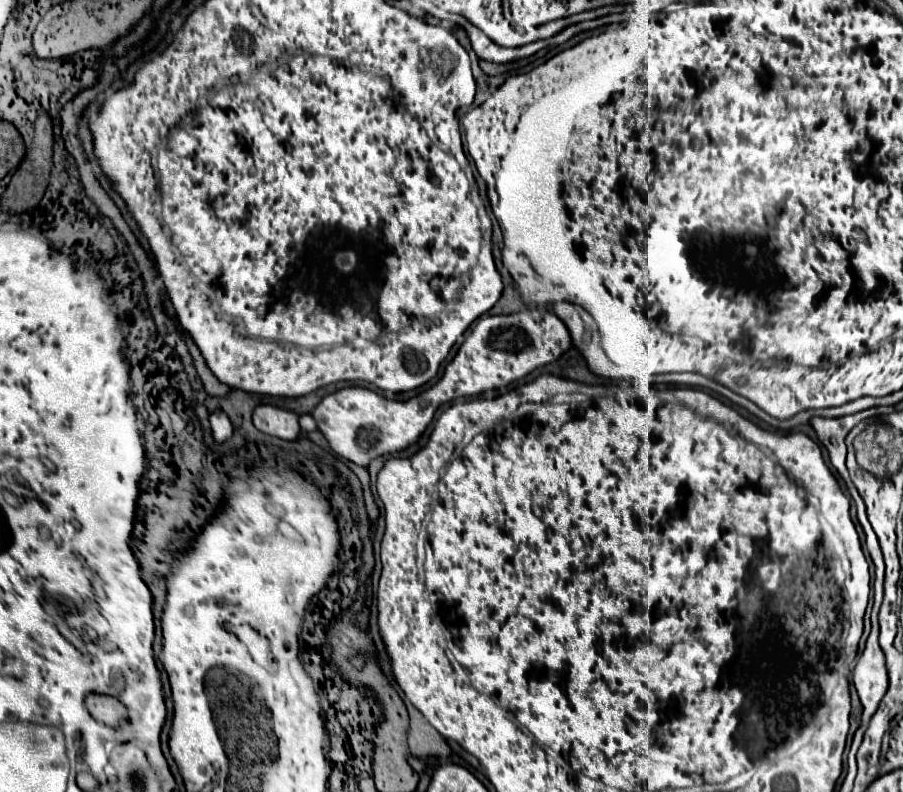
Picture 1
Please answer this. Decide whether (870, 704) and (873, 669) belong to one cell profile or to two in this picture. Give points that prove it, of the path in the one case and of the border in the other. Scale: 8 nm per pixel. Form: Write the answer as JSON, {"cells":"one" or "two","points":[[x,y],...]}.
{"cells":"one","points":[[863,697]]}

